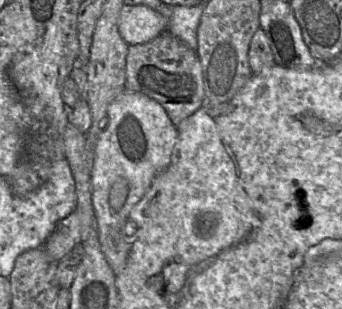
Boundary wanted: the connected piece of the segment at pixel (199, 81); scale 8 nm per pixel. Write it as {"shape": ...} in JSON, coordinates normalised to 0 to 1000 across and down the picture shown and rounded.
{"shape":[[[494,100],[424,142],[374,152],[365,282],[459,327],[518,414],[599,333],[594,227],[570,162]]]}

